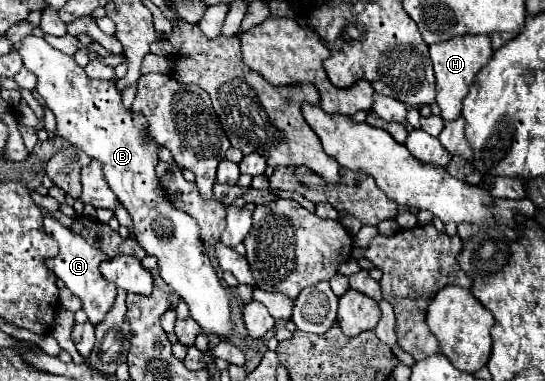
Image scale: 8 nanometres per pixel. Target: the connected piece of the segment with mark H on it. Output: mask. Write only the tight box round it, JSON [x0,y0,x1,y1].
[431,35,493,121]

